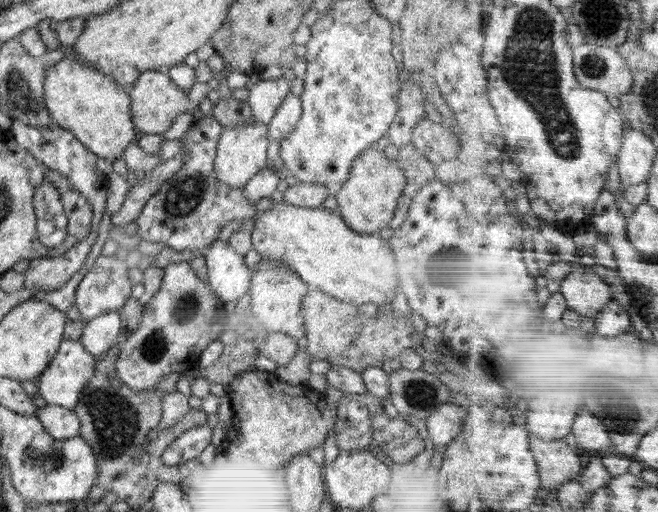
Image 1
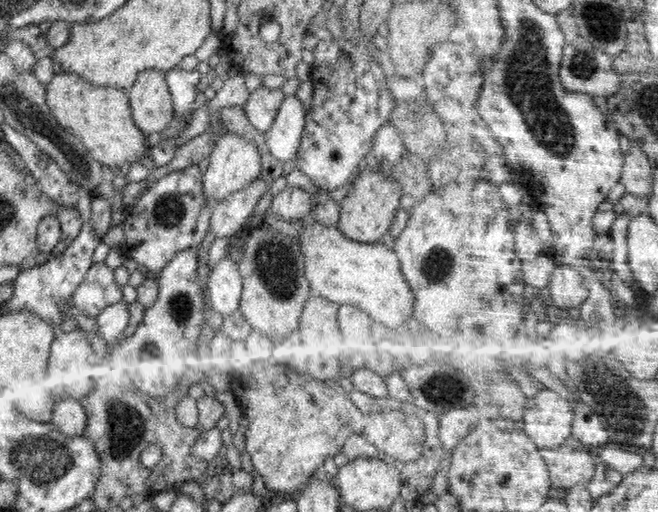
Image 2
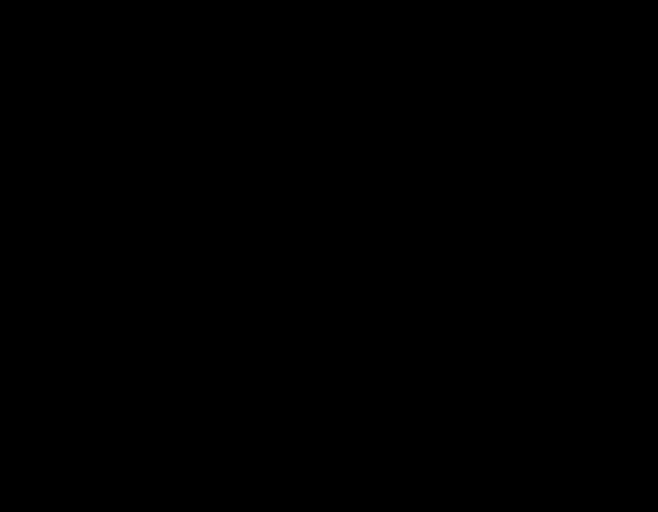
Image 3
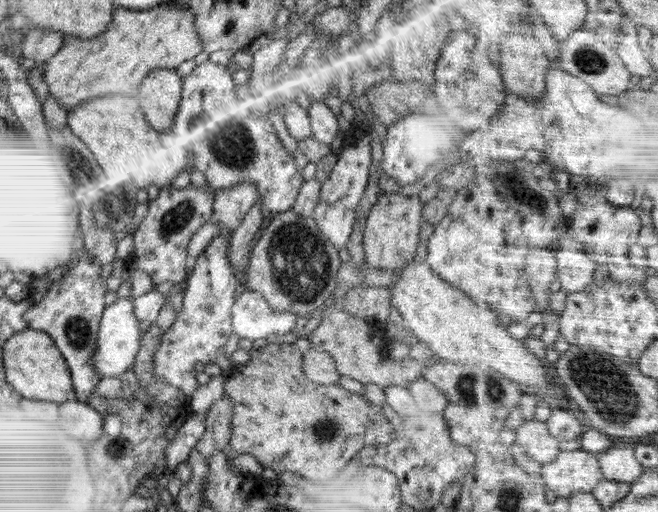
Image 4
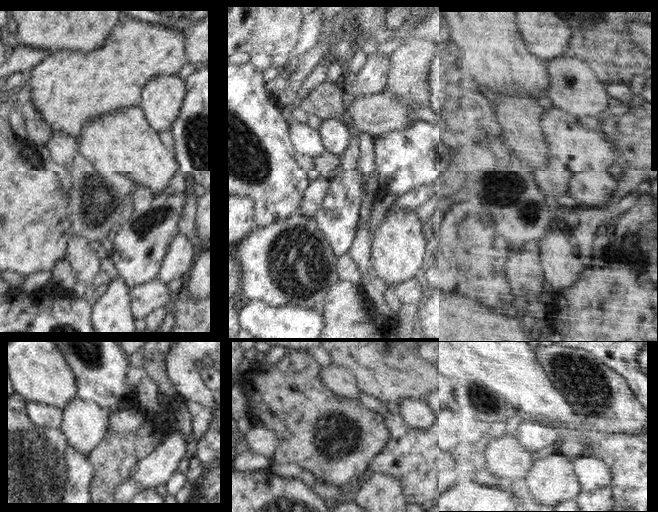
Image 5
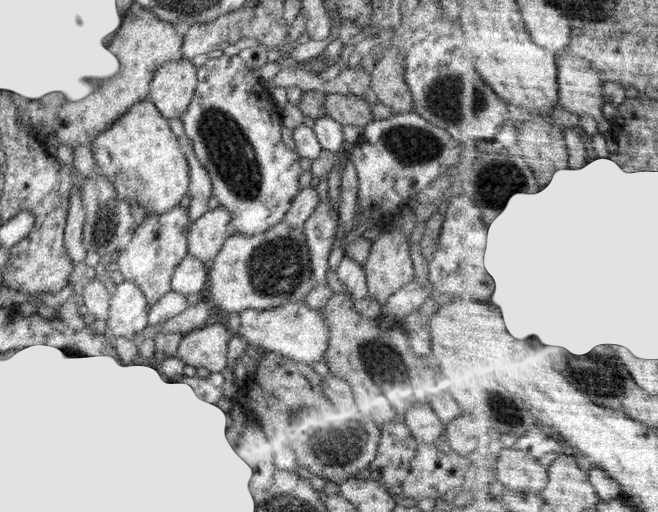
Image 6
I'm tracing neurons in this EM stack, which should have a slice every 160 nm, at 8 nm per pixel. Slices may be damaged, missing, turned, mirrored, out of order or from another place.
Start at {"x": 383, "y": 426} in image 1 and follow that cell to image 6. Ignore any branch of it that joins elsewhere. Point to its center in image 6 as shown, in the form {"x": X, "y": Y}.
{"x": 333, "y": 438}

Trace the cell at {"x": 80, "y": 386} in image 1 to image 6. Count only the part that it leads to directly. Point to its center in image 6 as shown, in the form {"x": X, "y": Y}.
{"x": 129, "y": 317}

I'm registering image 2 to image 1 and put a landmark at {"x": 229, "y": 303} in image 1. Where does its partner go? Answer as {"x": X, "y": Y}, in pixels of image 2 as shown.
{"x": 220, "y": 304}

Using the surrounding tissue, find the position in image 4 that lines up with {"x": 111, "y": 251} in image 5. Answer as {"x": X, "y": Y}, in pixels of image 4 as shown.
{"x": 129, "y": 256}

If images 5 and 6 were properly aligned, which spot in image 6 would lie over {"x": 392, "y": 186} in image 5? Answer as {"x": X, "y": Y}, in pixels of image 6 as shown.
{"x": 377, "y": 191}

